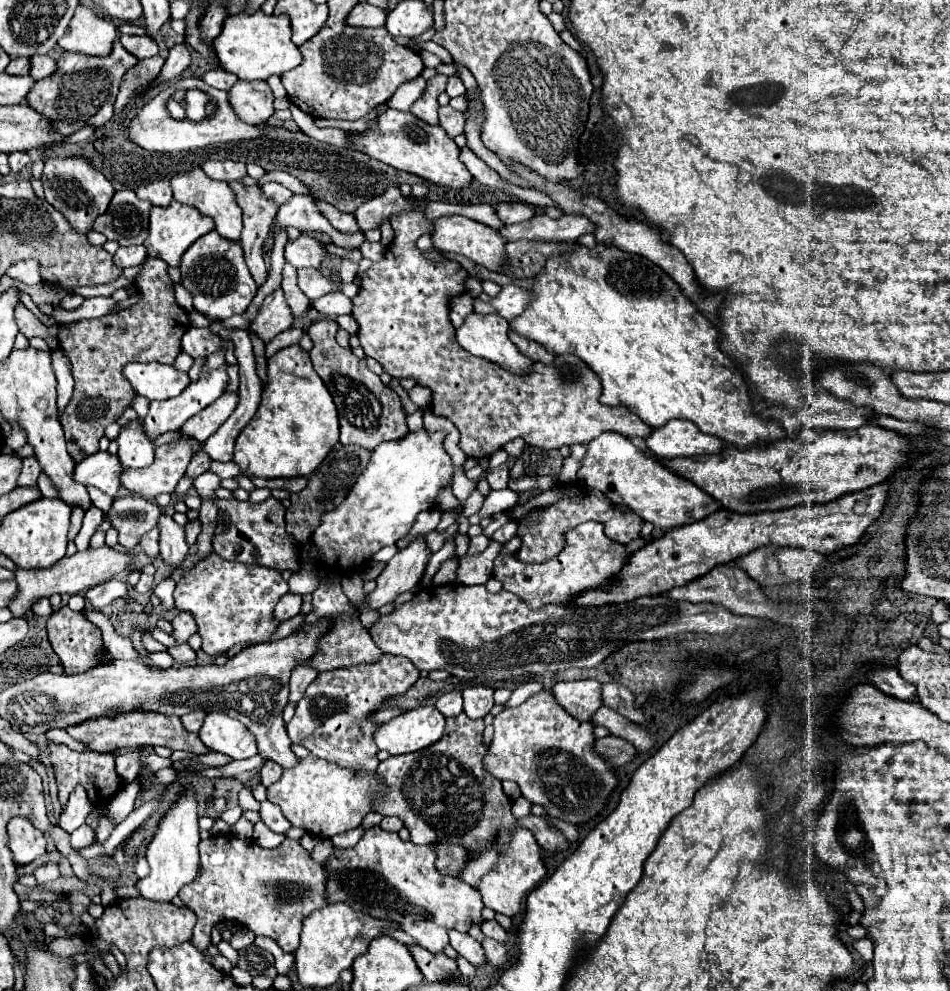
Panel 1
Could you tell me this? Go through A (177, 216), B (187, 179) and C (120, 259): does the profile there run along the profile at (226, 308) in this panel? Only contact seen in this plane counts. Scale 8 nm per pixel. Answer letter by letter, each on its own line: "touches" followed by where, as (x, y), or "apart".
A: touches (193, 244)
B: touches (225, 237)
C: apart

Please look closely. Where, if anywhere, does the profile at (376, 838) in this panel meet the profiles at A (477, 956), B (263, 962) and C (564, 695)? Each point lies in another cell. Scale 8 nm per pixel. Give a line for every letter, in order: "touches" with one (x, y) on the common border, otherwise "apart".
A: touches (457, 931)
B: apart
C: apart

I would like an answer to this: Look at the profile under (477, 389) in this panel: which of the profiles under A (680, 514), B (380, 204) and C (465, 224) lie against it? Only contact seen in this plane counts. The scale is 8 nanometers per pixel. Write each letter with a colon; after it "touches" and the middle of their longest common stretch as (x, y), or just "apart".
A: touches (608, 432)
B: touches (400, 212)
C: touches (433, 226)

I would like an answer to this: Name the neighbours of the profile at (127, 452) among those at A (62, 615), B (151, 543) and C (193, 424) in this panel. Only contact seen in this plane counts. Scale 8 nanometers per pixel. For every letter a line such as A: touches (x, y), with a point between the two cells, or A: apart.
A: apart
B: apart
C: apart

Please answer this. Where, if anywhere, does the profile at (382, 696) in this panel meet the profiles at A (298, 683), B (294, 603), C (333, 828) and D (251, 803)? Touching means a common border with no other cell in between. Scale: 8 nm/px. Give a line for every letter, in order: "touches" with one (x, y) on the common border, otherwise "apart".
A: touches (306, 687)
B: apart
C: touches (340, 765)
D: apart

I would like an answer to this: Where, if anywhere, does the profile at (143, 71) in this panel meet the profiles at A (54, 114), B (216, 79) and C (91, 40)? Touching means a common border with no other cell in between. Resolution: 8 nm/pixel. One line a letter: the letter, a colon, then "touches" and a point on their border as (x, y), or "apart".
A: touches (119, 86)
B: apart
C: apart

